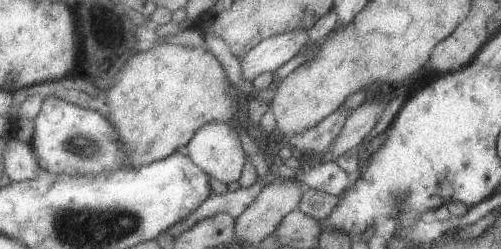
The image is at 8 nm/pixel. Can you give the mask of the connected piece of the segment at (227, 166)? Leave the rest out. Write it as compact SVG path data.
M210 122L203 125L187 143L188 156L210 177L216 177L228 184L239 181L246 161L247 153L242 148L240 134L224 122Z

